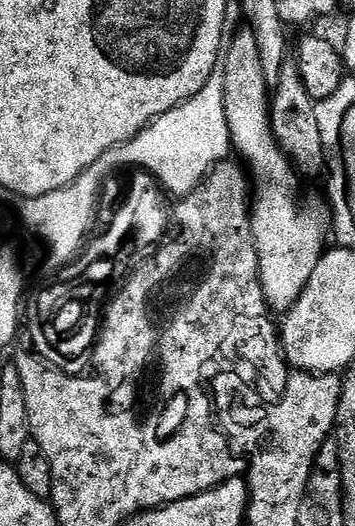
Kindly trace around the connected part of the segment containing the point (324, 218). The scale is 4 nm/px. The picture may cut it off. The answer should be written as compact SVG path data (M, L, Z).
M243 30L232 37L231 44L234 45L231 48L229 45L224 52L226 73L220 77L230 143L233 151L239 152L237 155L241 163L252 177L250 229L258 255L262 292L271 313L285 314L300 298L304 286L308 286L308 278L312 278L312 270L316 270L327 247L331 211L325 203L306 200L302 204L298 197L300 177L290 157L282 151L281 144L274 137L274 125L270 118L272 96L261 69L255 33Z

